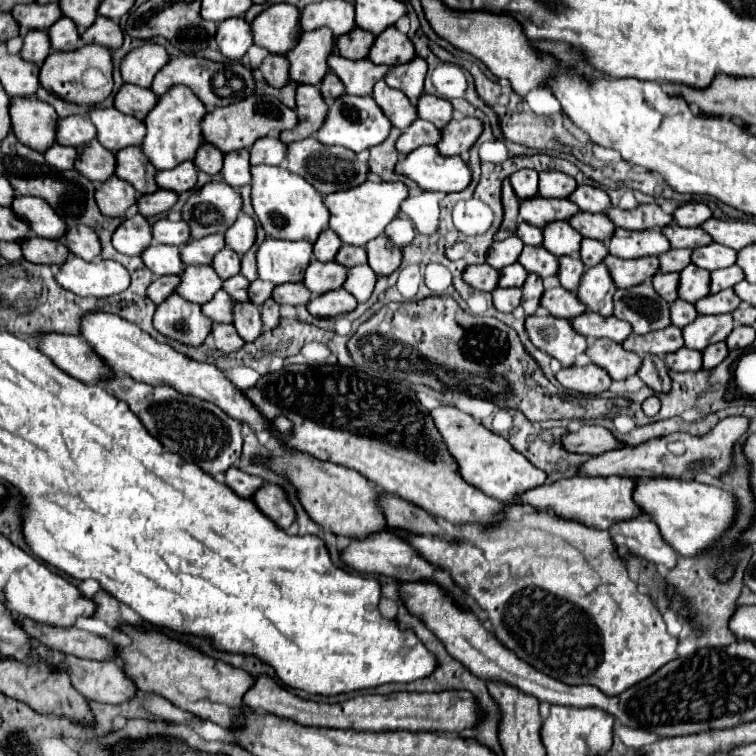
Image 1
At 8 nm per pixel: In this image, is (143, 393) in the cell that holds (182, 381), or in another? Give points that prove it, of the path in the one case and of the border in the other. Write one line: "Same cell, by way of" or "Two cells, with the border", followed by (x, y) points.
Two cells, with the border (132, 378), (152, 386), (169, 386), (182, 394), (195, 397)

